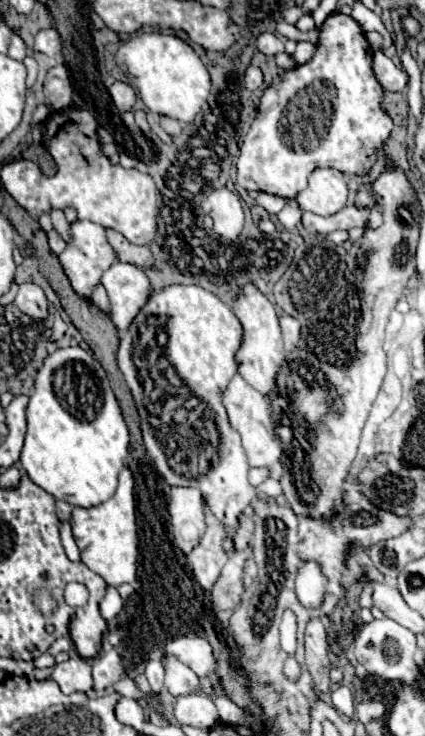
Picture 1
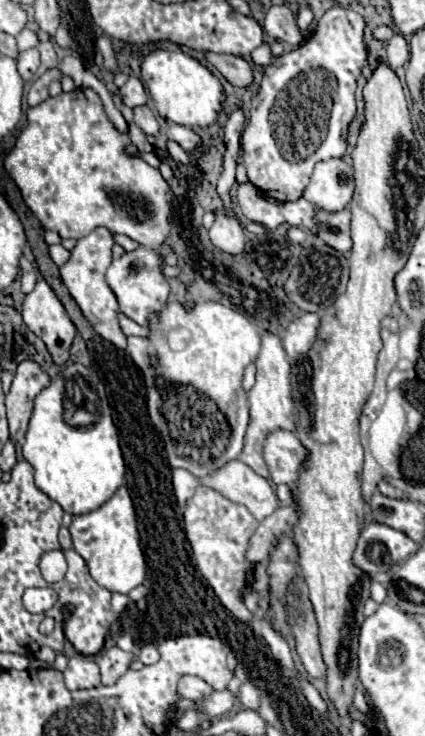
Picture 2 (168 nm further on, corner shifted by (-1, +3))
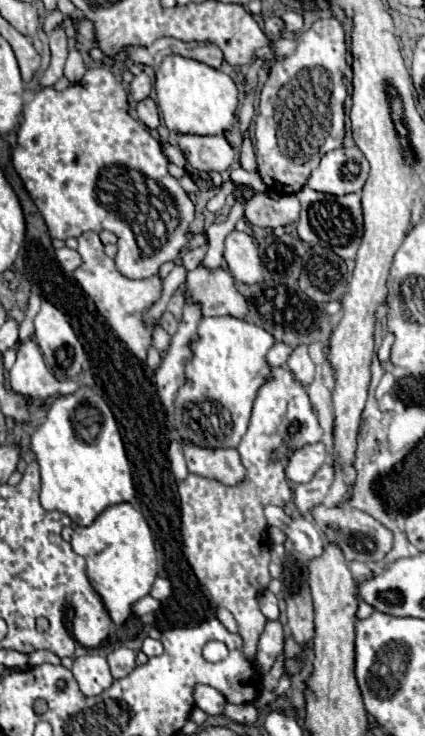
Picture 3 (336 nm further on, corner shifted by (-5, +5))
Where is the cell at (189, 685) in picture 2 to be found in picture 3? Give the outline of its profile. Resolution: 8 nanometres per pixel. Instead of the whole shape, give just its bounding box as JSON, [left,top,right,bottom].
[194,684,226,716]

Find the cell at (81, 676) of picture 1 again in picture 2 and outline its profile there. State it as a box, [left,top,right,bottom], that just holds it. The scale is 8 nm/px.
[64,656,100,690]

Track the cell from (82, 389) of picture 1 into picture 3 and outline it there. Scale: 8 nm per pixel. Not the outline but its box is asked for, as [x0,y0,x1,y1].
[30,386,134,526]

